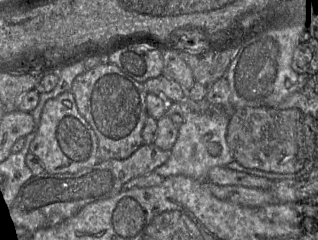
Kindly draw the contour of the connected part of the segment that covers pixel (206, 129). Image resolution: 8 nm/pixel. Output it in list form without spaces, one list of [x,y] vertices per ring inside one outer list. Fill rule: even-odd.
[[[214,109],[203,114],[188,114],[179,127],[178,138],[170,150],[170,157],[166,163],[156,168],[156,173],[166,178],[172,175],[184,175],[197,180],[207,180],[209,170],[216,166],[226,166],[233,161],[233,156],[227,144],[227,127],[230,115],[224,109]],[[207,142],[214,142],[220,146],[220,154],[212,156],[207,150]]]

